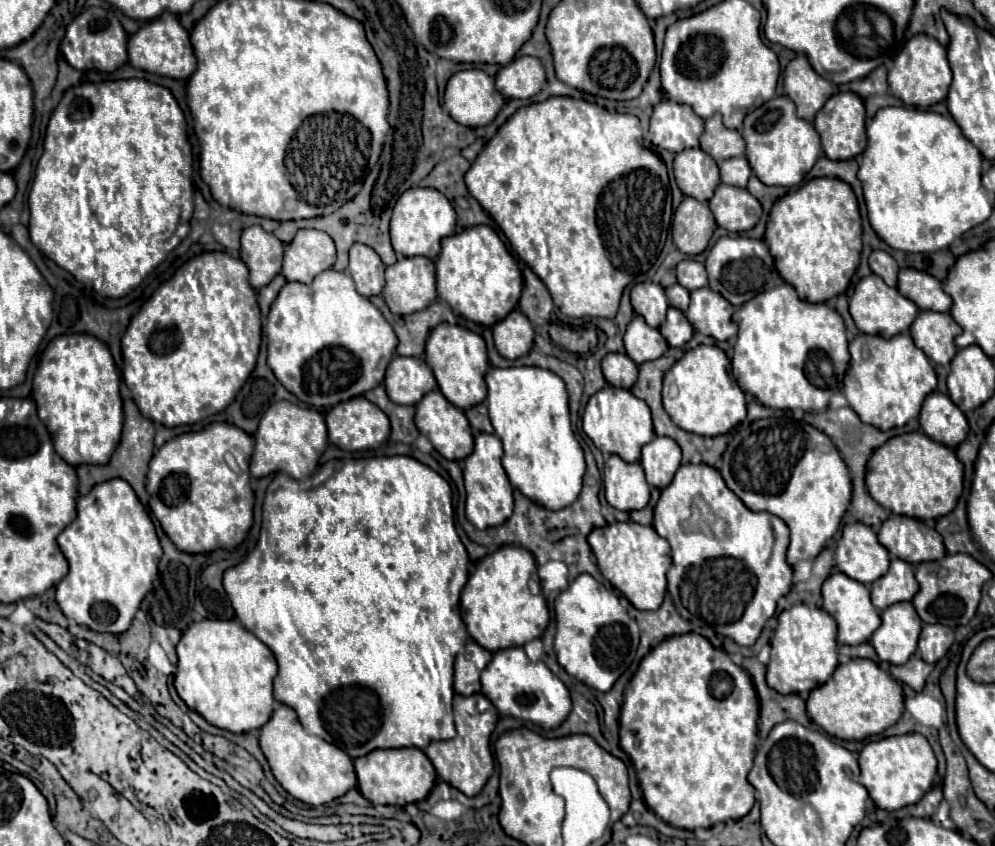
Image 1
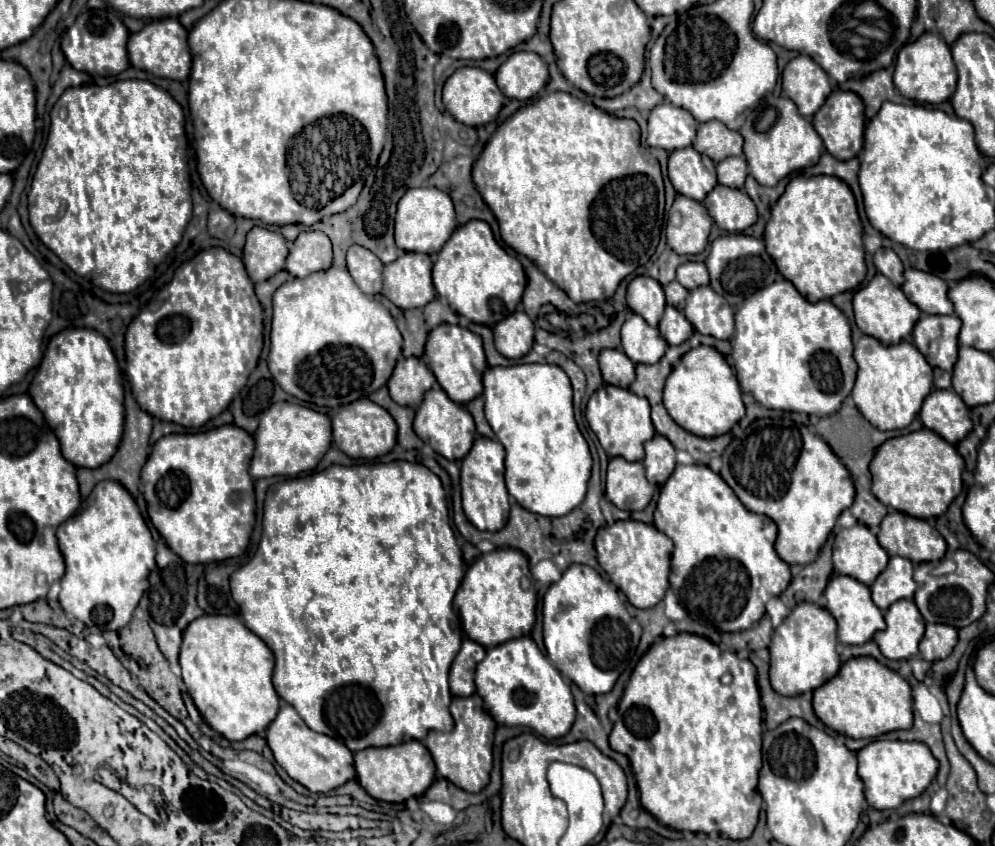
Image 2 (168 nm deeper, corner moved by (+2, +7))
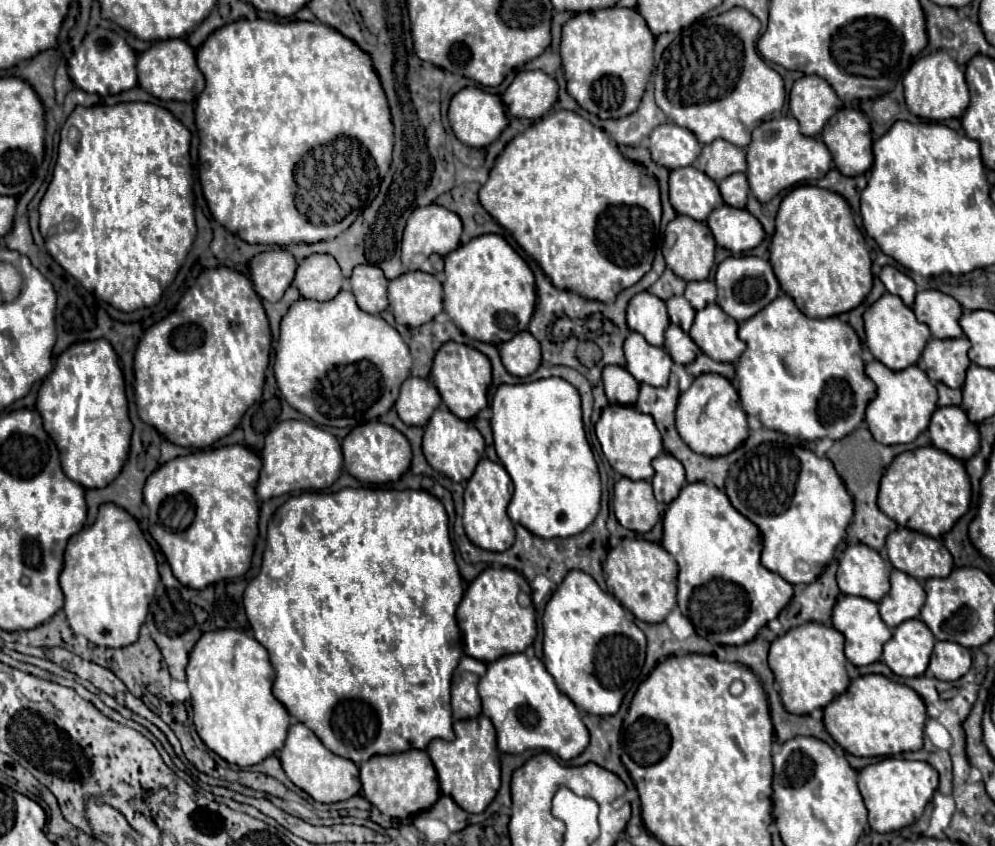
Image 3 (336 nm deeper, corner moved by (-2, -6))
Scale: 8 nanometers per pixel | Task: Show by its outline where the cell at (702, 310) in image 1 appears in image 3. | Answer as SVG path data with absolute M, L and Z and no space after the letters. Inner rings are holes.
M716 303L696 311L690 337L708 357L720 363L736 363L744 351L744 341L738 337L738 323L732 321L732 317L728 317Z

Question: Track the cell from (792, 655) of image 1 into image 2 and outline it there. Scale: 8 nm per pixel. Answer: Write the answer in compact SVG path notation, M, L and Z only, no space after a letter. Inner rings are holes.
M800 602L772 634L770 650L770 684L782 696L798 696L828 682L840 668L836 652L836 620L818 604Z

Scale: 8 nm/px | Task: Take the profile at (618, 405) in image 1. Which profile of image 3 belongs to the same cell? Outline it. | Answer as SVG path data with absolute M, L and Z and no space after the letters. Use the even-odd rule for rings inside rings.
M608 405L602 409L602 415L596 423L596 435L602 445L602 451L612 465L616 473L622 477L628 477L632 481L638 479L652 479L652 459L656 459L662 453L662 437L660 431L656 429L656 423L652 417L636 411L634 407L628 405Z

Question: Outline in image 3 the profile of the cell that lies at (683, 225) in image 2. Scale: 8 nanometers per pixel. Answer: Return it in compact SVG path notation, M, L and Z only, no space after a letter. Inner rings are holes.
M678 215L674 221L668 223L664 231L664 245L662 255L666 259L666 265L674 271L676 277L684 281L702 281L710 275L710 269L714 265L714 251L716 243L706 223L698 223L686 215Z

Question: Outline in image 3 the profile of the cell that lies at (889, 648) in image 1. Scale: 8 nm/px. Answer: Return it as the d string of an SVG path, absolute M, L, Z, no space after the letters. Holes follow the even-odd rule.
M920 619L904 621L884 645L882 661L900 677L918 677L928 669L934 643L936 637Z

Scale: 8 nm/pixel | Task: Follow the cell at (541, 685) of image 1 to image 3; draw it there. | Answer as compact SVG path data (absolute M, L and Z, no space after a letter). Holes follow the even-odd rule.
M512 653L488 663L488 671L478 683L478 695L482 699L482 713L496 727L502 753L518 755L526 749L542 749L558 755L562 761L570 761L590 743L576 705L558 691L554 677L538 657L528 659L526 653Z

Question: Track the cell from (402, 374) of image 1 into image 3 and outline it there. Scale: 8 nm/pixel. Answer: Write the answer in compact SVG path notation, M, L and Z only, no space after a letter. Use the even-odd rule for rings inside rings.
M408 377L400 387L400 395L394 407L406 425L424 427L438 405L440 393L428 379Z

